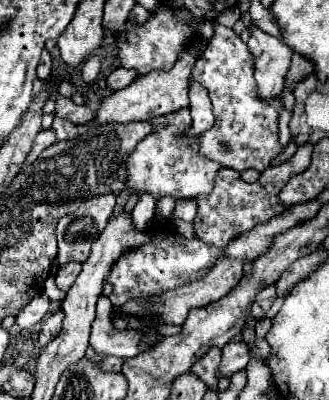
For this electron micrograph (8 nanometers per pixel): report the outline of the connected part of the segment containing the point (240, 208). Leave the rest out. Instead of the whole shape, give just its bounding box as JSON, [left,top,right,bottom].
[193,145,313,249]

